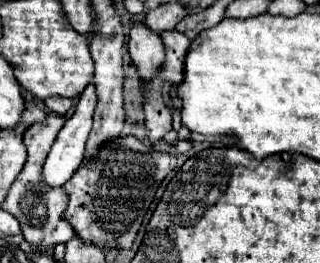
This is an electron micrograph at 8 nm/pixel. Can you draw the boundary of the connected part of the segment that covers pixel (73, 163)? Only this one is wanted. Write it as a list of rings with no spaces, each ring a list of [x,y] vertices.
[[[89,83],[85,87],[85,91],[81,93],[79,101],[77,101],[77,107],[75,107],[75,113],[67,119],[65,127],[59,131],[53,147],[51,147],[51,153],[45,161],[45,167],[43,167],[43,181],[49,185],[49,187],[61,187],[63,183],[67,183],[73,173],[79,169],[81,161],[83,161],[83,151],[85,151],[85,141],[87,141],[87,135],[91,131],[91,121],[93,121],[93,111],[97,107],[97,93],[95,93],[95,85]]]

